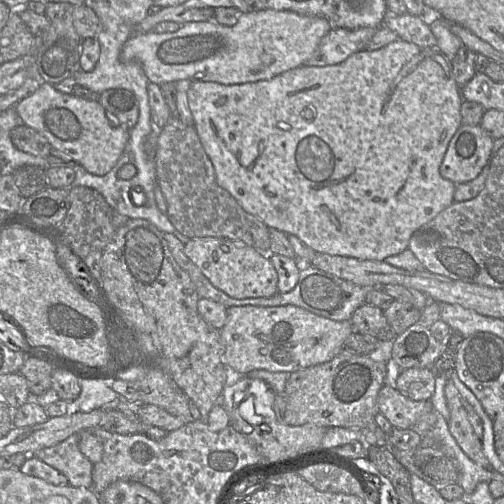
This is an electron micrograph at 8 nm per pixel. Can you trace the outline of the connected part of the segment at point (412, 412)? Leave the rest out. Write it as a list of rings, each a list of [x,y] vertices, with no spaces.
[[[388,384],[379,391],[377,403],[379,412],[399,429],[413,429],[422,416],[435,411],[430,400],[411,400]]]

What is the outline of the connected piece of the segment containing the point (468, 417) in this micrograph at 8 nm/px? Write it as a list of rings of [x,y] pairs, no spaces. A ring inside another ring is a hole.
[[[448,378],[445,385],[445,397],[450,417],[448,429],[463,452],[475,463],[485,469],[492,469],[483,453],[483,423],[473,406],[465,400]]]

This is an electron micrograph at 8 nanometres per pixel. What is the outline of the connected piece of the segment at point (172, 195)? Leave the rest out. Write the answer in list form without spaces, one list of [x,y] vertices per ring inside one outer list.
[[[172,116],[162,129],[157,130],[157,185],[167,203],[167,217],[176,230],[187,238],[214,237],[241,241],[260,252],[269,253],[269,228],[246,212],[228,191],[218,185],[214,166],[195,127]]]

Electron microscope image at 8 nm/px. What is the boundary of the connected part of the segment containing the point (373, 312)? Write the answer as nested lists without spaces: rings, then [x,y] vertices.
[[[369,303],[361,305],[349,320],[353,333],[369,335],[379,341],[392,341],[395,337],[383,311]]]

